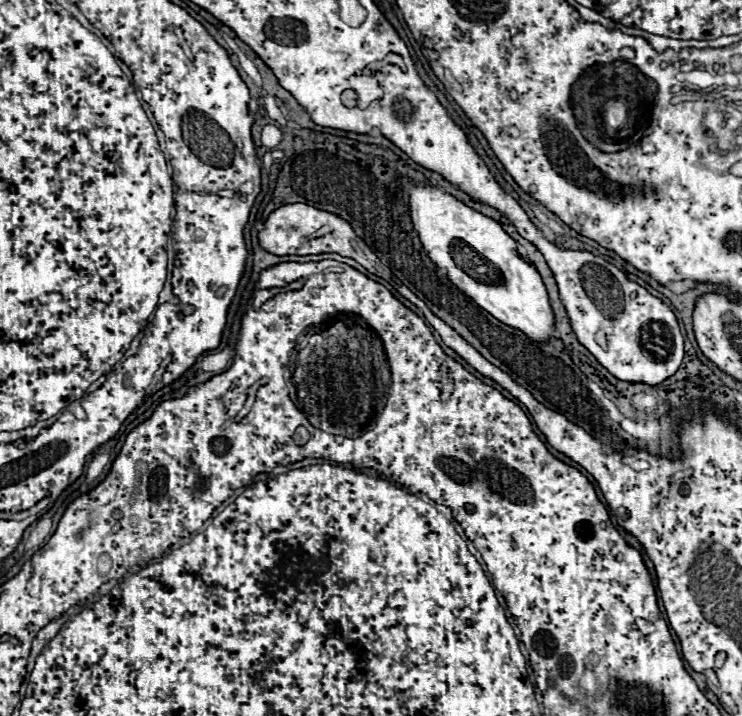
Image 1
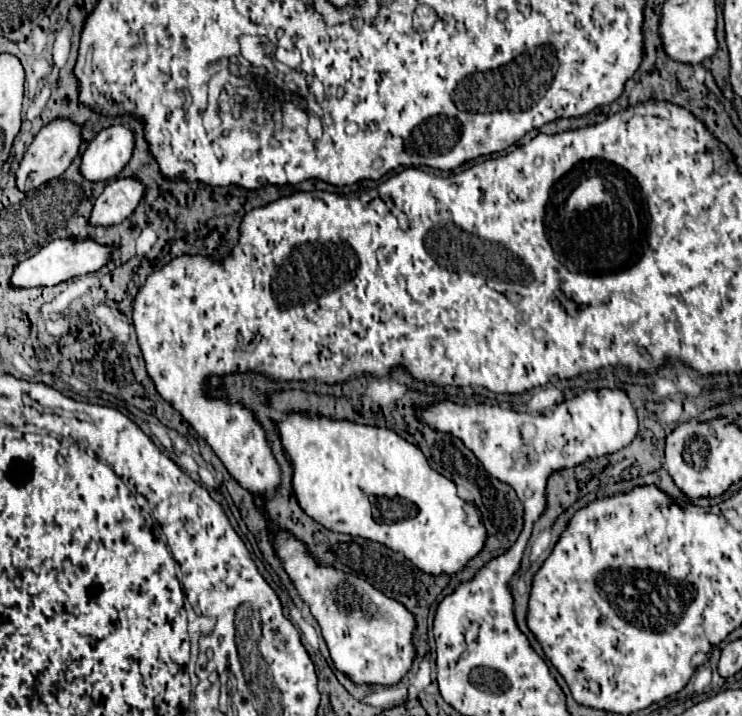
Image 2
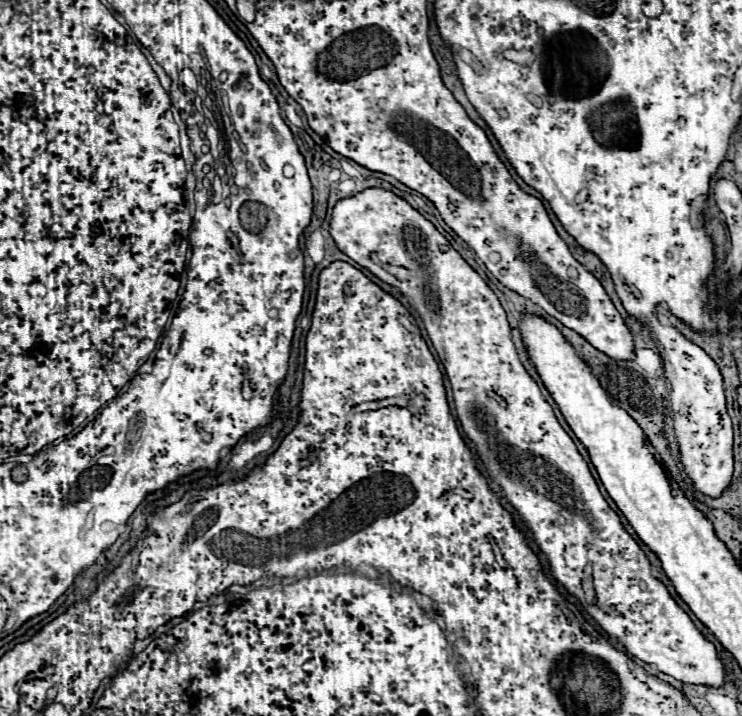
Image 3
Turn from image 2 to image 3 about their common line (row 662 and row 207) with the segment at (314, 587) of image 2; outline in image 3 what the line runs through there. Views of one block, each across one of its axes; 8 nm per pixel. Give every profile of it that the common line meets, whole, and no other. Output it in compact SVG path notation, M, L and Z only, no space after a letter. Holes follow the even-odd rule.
M368 188L352 198L336 202L332 208L330 234L336 246L354 262L368 268L382 282L398 288L402 296L414 300L414 310L424 320L432 344L442 352L442 364L452 386L456 418L460 420L466 438L474 444L478 458L486 464L488 476L500 486L502 496L512 504L524 526L532 532L534 544L546 556L554 580L578 598L596 624L620 642L628 654L646 664L656 664L660 672L674 676L676 680L722 686L726 682L726 670L722 660L716 656L714 644L696 630L688 614L668 594L666 586L650 576L650 562L646 554L624 530L618 514L606 504L588 464L576 450L576 444L558 424L552 406L544 400L538 384L522 366L510 336L506 312L488 284L466 264L466 260L450 246L432 222L390 190ZM490 390L502 396L506 406L488 398Z

